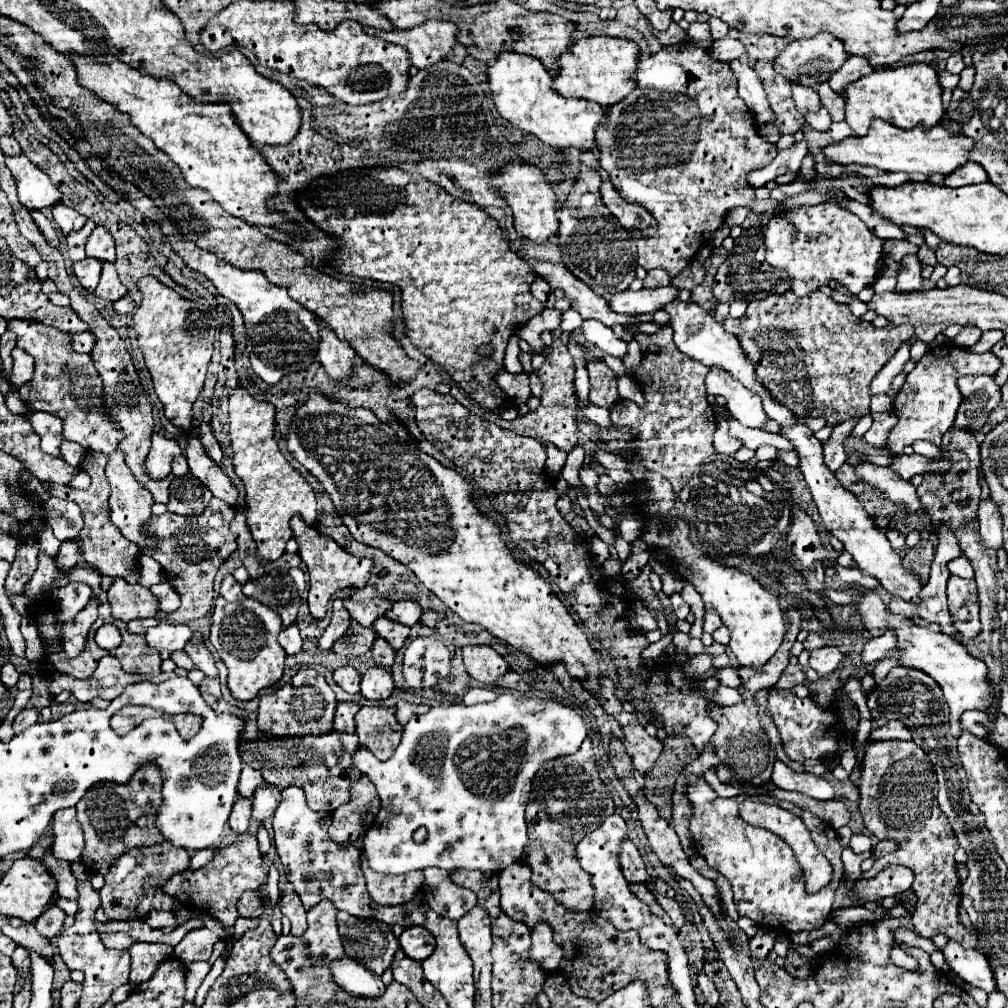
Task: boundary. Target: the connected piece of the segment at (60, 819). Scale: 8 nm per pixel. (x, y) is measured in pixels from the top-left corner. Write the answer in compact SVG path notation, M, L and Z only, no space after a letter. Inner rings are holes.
M76 808L58 810L52 818L52 830L56 836L52 854L58 860L66 860L66 862L78 860L84 850L84 834L82 834L82 826L76 820Z

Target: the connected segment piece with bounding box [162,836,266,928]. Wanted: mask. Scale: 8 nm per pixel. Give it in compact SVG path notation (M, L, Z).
M248 836L244 840L236 840L220 850L216 850L216 856L206 866L172 876L162 886L162 892L176 898L184 908L188 908L192 912L208 914L208 916L220 920L224 928L228 928L228 926L234 926L234 922L238 918L236 904L238 904L240 896L246 890L258 890L264 884L264 880L266 880L264 858L258 850L256 836Z

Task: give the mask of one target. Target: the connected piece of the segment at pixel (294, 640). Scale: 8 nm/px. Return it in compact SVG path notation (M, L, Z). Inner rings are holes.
M296 624L286 626L286 628L280 632L278 642L280 642L280 646L286 650L286 654L296 654L296 652L300 652L300 648L302 648L302 638L300 638L300 634L298 634L298 626L296 626Z

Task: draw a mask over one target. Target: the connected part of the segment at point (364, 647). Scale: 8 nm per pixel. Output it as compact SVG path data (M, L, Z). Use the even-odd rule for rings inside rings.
M356 620L350 622L350 628L348 628L348 634L336 642L332 646L332 650L340 656L360 656L364 652L368 652L372 648L372 642L376 640L374 636L374 628L372 626L362 626L358 624Z

